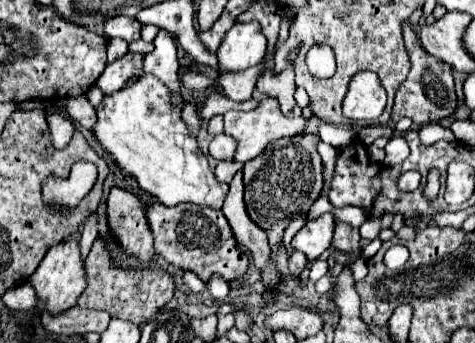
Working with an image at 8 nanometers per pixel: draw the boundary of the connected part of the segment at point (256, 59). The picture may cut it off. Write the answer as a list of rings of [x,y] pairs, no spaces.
[[[256,20],[236,22],[218,48],[218,60],[224,72],[240,72],[260,64],[266,52],[266,38]]]

